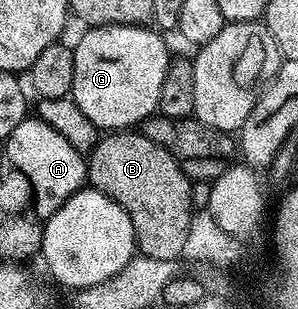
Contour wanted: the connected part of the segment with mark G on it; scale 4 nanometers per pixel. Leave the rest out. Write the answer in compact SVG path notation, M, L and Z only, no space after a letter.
M97 25L83 31L72 49L76 80L72 101L101 131L128 131L139 126L160 108L162 79L166 79L170 64L163 36L143 25Z

